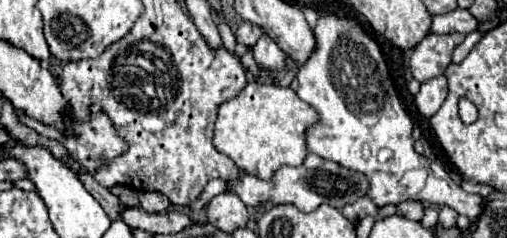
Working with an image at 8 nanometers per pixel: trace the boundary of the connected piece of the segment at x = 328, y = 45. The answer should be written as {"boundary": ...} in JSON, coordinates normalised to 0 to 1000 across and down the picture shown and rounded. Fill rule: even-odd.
{"boundary":[[[629,67],[617,134],[625,151],[625,202],[586,303],[586,403],[629,479],[629,504],[602,555],[606,630],[720,731],[728,756],[724,824],[744,874],[826,840],[846,866],[886,866],[937,933],[953,882],[953,832],[897,773],[866,681],[819,639],[811,571],[815,513],[787,429],[748,185],[716,134],[704,84],[665,67]],[[696,462],[708,471],[700,479]],[[819,714],[838,714],[842,731],[807,739]]]}

